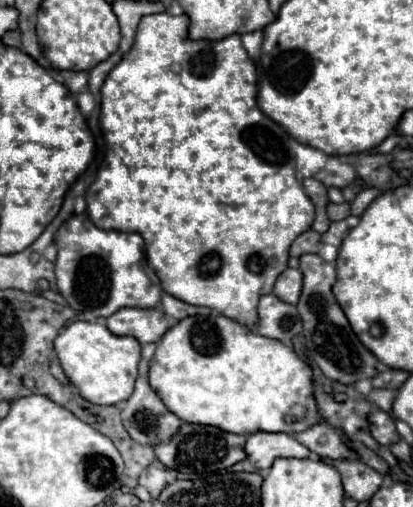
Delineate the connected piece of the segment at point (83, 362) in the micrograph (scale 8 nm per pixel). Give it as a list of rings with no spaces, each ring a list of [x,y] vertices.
[[[75,321],[57,335],[55,351],[65,375],[83,399],[95,405],[115,405],[133,393],[133,383],[137,381],[137,363],[141,359],[137,339],[113,335],[105,325],[99,323]]]

